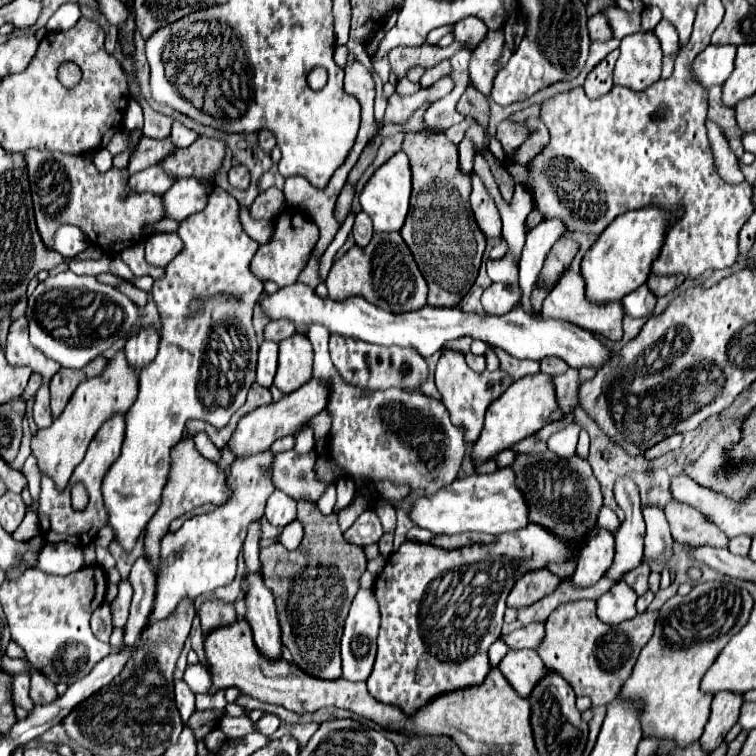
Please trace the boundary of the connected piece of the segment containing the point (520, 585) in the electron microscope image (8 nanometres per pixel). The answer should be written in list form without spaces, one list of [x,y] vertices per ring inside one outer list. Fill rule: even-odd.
[[[547,568],[527,572],[525,576],[521,576],[515,582],[515,586],[507,598],[507,606],[515,608],[515,610],[531,606],[531,604],[539,602],[543,596],[549,596],[557,586],[559,586],[559,578],[555,578],[551,572],[547,572]]]

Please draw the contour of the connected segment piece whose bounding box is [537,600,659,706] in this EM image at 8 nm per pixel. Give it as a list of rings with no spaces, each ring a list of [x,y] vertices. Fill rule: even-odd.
[[[595,600],[561,604],[545,622],[545,638],[537,654],[551,672],[557,672],[573,688],[575,696],[589,696],[593,706],[605,706],[617,698],[631,676],[641,648],[651,640],[659,612],[647,610],[623,624],[603,624],[595,614]]]

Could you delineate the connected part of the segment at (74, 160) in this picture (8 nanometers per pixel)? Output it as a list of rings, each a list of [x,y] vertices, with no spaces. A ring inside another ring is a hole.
[[[27,150],[25,160],[29,168],[35,222],[47,250],[53,250],[53,236],[61,224],[75,224],[87,234],[91,244],[105,244],[111,250],[119,248],[119,252],[123,252],[149,238],[155,224],[165,218],[163,198],[157,194],[133,192],[127,184],[127,170],[111,168],[101,174],[87,156],[67,156],[51,150]]]

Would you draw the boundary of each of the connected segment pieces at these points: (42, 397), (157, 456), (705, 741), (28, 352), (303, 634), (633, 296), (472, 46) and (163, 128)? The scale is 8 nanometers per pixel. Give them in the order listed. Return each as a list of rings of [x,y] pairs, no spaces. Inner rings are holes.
[[[43,384],[35,396],[35,406],[33,406],[33,420],[39,428],[49,428],[53,422],[51,410],[49,410],[49,386]]]
[[[215,188],[215,192],[213,192],[213,194],[211,194],[211,200],[209,200],[209,202],[207,202],[207,208],[205,208],[205,210],[203,210],[203,212],[199,212],[199,214],[195,214],[195,216],[189,216],[189,218],[187,218],[187,220],[183,220],[183,222],[181,222],[181,226],[179,226],[179,236],[181,236],[181,240],[183,240],[183,244],[185,244],[185,248],[183,248],[183,250],[181,250],[181,252],[179,252],[179,254],[177,254],[177,256],[175,256],[175,258],[173,258],[173,260],[171,260],[171,264],[169,264],[169,266],[167,266],[167,268],[165,268],[165,276],[163,276],[163,278],[161,278],[161,280],[155,280],[155,282],[153,282],[153,288],[151,288],[151,296],[153,296],[153,300],[155,300],[155,306],[157,306],[157,310],[159,310],[159,316],[161,316],[161,342],[159,342],[159,352],[157,352],[157,356],[155,356],[155,360],[153,360],[153,362],[149,362],[149,364],[147,364],[147,366],[143,366],[143,370],[139,370],[139,396],[137,396],[137,400],[135,400],[135,404],[133,404],[133,406],[131,406],[131,410],[129,410],[129,412],[127,412],[127,432],[125,432],[125,442],[123,442],[123,450],[121,450],[121,456],[119,456],[119,458],[117,458],[117,460],[115,460],[115,464],[113,464],[113,468],[109,468],[109,472],[107,472],[107,476],[105,476],[105,478],[103,478],[103,486],[101,486],[101,490],[103,490],[103,500],[105,500],[105,504],[107,504],[107,512],[109,512],[109,524],[111,524],[111,526],[113,526],[113,530],[115,530],[115,540],[117,540],[117,542],[119,542],[119,544],[121,544],[121,546],[123,546],[123,550],[131,550],[131,548],[133,548],[133,546],[135,546],[135,542],[137,542],[137,538],[139,538],[139,536],[141,536],[141,534],[143,534],[143,530],[145,530],[145,526],[147,526],[147,522],[149,522],[149,520],[151,520],[151,516],[153,516],[153,514],[155,514],[155,512],[157,512],[157,508],[159,508],[159,506],[161,506],[161,492],[163,492],[163,486],[165,486],[165,484],[167,484],[167,478],[169,478],[169,468],[171,468],[171,448],[173,448],[173,446],[175,446],[175,444],[177,444],[177,442],[179,442],[179,440],[181,440],[181,438],[183,438],[183,430],[185,430],[185,424],[187,424],[187,420],[203,420],[203,422],[209,422],[209,424],[211,424],[211,426],[215,426],[215,428],[223,428],[223,426],[227,426],[227,424],[229,424],[229,418],[231,418],[231,416],[233,416],[233,414],[235,414],[235,412],[237,412],[237,410],[239,410],[239,408],[241,408],[241,406],[243,406],[243,404],[245,404],[245,398],[247,398],[247,390],[249,390],[249,388],[251,388],[251,384],[253,384],[253,382],[255,382],[255,368],[257,368],[257,352],[259,352],[259,344],[257,344],[257,336],[255,336],[255,328],[253,328],[253,322],[251,322],[251,318],[253,318],[253,306],[255,306],[255,302],[257,302],[257,300],[259,300],[259,296],[261,296],[261,292],[263,292],[263,282],[261,282],[261,280],[259,280],[259,278],[255,278],[255,276],[253,276],[253,272],[251,272],[251,270],[249,270],[249,264],[251,264],[251,258],[253,258],[253,256],[255,256],[255,252],[257,252],[257,248],[259,248],[259,244],[257,244],[257,242],[255,242],[255,240],[251,240],[251,238],[249,238],[249,236],[247,236],[247,232],[245,232],[245,230],[243,230],[243,228],[241,228],[241,220],[239,220],[239,204],[237,204],[237,200],[235,200],[235,198],[233,198],[233,196],[231,196],[231,194],[227,194],[227,192],[225,192],[225,190],[223,190],[223,188]],[[191,300],[201,300],[201,302],[205,302],[205,306],[203,306],[203,312],[191,312]],[[209,378],[221,378],[221,380],[225,380],[225,382],[223,382],[223,388],[221,388],[221,386],[219,386],[219,388],[217,388],[217,390],[211,390],[211,384],[209,384],[209,382],[207,382],[207,380],[209,380]]]
[[[719,692],[713,698],[711,718],[701,736],[701,744],[707,752],[713,752],[725,740],[725,736],[733,728],[733,724],[737,724],[741,704],[743,704],[743,696],[733,694],[733,692]]]
[[[25,316],[13,320],[9,336],[7,336],[7,344],[5,344],[5,356],[9,364],[29,366],[33,368],[33,372],[41,374],[45,380],[51,380],[53,374],[61,368],[59,364],[55,364],[55,360],[49,360],[47,356],[43,356],[43,352],[33,348],[33,344],[29,342],[29,330],[27,330]]]
[[[297,504],[297,508],[305,508],[305,538],[293,552],[275,546],[261,550],[263,582],[275,596],[283,644],[289,648],[293,662],[313,678],[337,680],[341,678],[339,642],[343,624],[359,590],[359,578],[365,572],[367,560],[363,548],[343,538],[335,514],[323,516],[311,504]]]
[[[647,284],[639,286],[637,290],[633,290],[631,294],[627,294],[623,300],[623,308],[625,308],[625,314],[633,316],[633,318],[643,318],[643,316],[651,316],[655,304],[657,304],[657,298],[655,294],[647,288]]]
[[[469,16],[465,20],[461,20],[459,24],[455,24],[451,28],[451,34],[455,36],[455,42],[461,42],[465,44],[467,50],[477,50],[477,46],[485,40],[487,36],[487,28],[485,24],[475,18],[475,16]]]
[[[149,104],[143,106],[143,114],[145,114],[145,126],[143,126],[143,134],[147,138],[155,138],[155,140],[163,140],[169,136],[171,132],[171,124],[173,118],[153,110]]]

